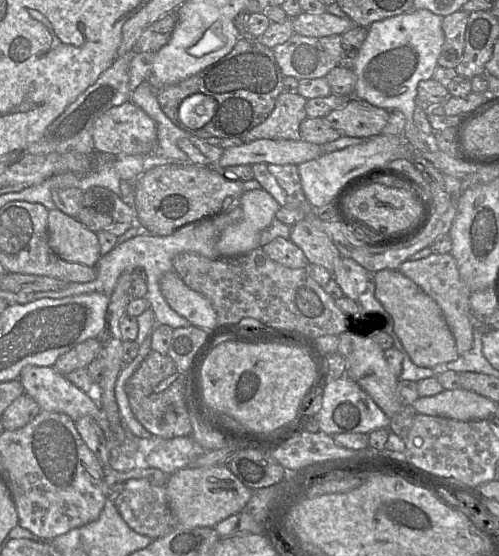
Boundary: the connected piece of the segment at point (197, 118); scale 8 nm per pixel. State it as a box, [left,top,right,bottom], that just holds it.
[178,94,216,129]

